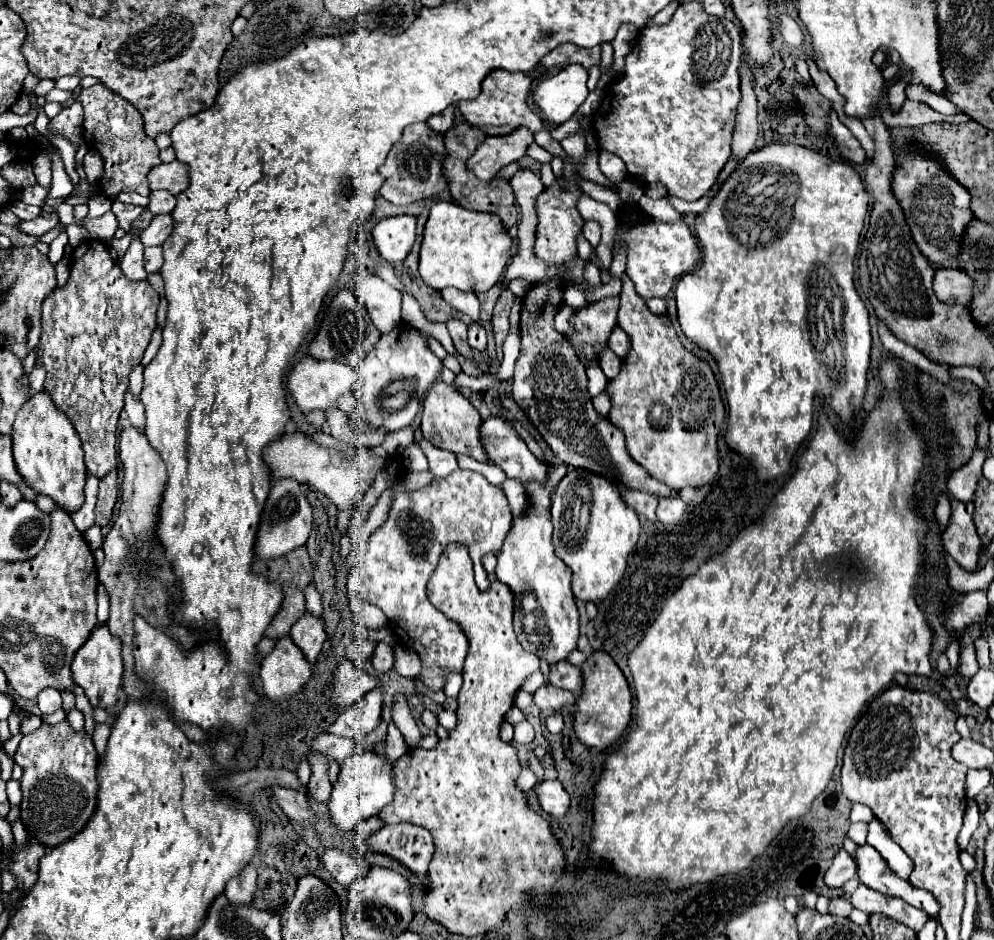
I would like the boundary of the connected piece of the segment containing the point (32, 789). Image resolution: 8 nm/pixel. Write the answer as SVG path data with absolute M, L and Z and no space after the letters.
M68 721L58 725L42 725L30 735L24 735L14 761L24 769L20 779L22 803L20 821L28 835L44 847L56 847L78 833L96 809L96 765L98 753L84 729L74 731Z

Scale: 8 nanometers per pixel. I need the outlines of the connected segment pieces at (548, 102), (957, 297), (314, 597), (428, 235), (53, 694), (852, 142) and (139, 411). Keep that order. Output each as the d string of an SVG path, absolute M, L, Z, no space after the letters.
M568 65L558 75L542 81L534 91L534 101L542 109L546 123L564 123L588 97L588 71Z
M938 269L934 275L934 291L936 295L952 305L952 303L960 303L960 305L968 305L974 297L974 279L964 271L964 269Z
M314 585L306 587L306 607L308 607L308 613L312 613L312 615L316 615L316 617L322 617L322 613L324 613L322 597L320 597L320 593L316 591Z
M438 201L430 209L420 249L420 275L432 289L456 287L462 291L488 291L502 277L512 257L512 237L498 215L470 211L458 203Z
M46 687L38 693L38 707L42 711L42 715L48 715L48 713L54 713L62 707L62 697L60 697L60 691L54 689L54 687Z
M830 111L828 115L830 119L830 133L834 137L834 145L836 145L836 151L850 163L856 163L856 165L868 165L868 157L866 157L866 151L862 149L860 141L848 131L848 127L838 119L836 111Z
M128 389L126 395L124 395L124 403L126 403L126 405L124 405L124 411L126 411L130 423L134 423L138 429L144 429L144 405L142 405L140 397L134 395L134 393Z

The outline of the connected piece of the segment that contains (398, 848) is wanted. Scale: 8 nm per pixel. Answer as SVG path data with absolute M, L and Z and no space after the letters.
M412 823L384 825L366 841L372 851L392 855L418 875L424 875L428 871L434 855L434 841L430 831Z

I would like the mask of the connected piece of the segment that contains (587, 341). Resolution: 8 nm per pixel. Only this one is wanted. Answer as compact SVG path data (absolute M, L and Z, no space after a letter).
M614 295L578 309L574 317L576 333L572 335L572 347L576 347L580 359L586 361L590 357L598 357L600 349L616 327L618 307L620 297Z

